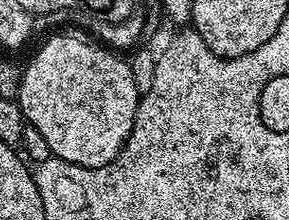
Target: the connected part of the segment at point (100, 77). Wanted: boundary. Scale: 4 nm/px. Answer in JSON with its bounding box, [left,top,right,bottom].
[18,35,141,167]

